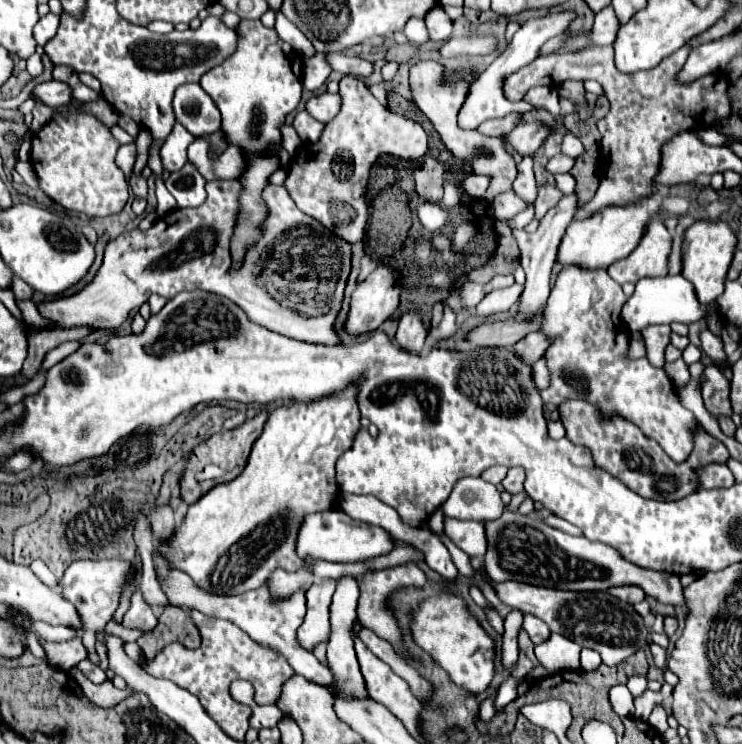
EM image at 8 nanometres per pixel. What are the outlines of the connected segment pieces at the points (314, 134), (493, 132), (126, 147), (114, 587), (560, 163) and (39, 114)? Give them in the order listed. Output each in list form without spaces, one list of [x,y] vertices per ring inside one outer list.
[[[298,112],[292,126],[298,132],[298,136],[302,138],[302,142],[318,142],[320,134],[324,130],[324,124],[314,120],[308,112]]]
[[[512,112],[512,114],[506,114],[504,118],[494,118],[494,120],[486,120],[482,122],[476,130],[484,136],[506,136],[508,132],[512,132],[522,120],[522,114],[520,112]]]
[[[130,142],[130,144],[122,144],[120,150],[118,150],[118,158],[116,158],[116,164],[124,170],[126,176],[132,174],[132,166],[136,162],[136,146]]]
[[[78,560],[78,562],[72,562],[66,568],[64,576],[58,580],[62,588],[62,598],[68,598],[68,602],[76,606],[76,612],[80,614],[80,622],[84,622],[82,640],[94,664],[98,664],[98,654],[94,650],[96,630],[102,630],[110,622],[120,602],[120,594],[128,580],[130,570],[132,570],[130,562],[120,562],[120,560]]]
[[[556,154],[554,158],[548,160],[546,170],[548,170],[548,172],[568,172],[572,166],[574,166],[574,160],[572,160],[572,158],[568,158],[568,156],[564,156],[564,154]]]
[[[34,94],[30,96],[34,102],[36,102],[36,106],[34,106],[34,110],[32,110],[32,130],[40,130],[44,124],[48,124],[50,120],[52,120],[52,116],[54,116],[54,108],[50,108],[50,106],[44,106],[44,102],[40,102]]]

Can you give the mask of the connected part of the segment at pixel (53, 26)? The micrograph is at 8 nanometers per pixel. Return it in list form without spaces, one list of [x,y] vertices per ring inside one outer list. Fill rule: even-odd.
[[[48,12],[44,18],[38,20],[38,24],[34,26],[34,38],[40,46],[44,46],[48,40],[52,40],[56,36],[58,30],[58,16]]]

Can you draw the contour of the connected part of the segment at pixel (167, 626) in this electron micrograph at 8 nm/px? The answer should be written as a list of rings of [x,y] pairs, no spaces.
[[[168,606],[160,616],[158,626],[152,632],[142,634],[136,642],[144,652],[146,660],[150,660],[160,650],[160,644],[166,646],[170,642],[182,642],[186,648],[200,646],[200,634],[198,628],[192,624],[190,616],[186,614],[186,610]]]

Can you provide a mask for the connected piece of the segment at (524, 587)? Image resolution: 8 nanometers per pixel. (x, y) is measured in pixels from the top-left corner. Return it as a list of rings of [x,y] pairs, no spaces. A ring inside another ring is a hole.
[[[508,580],[502,584],[492,582],[492,586],[496,588],[496,594],[504,604],[544,620],[552,632],[572,638],[582,648],[596,650],[602,662],[608,666],[616,666],[624,662],[626,658],[636,654],[636,650],[648,644],[650,630],[644,618],[634,610],[632,604],[612,598],[612,594],[608,594],[606,590],[586,590],[576,594],[572,590],[532,586],[532,584],[514,582],[514,580]]]

